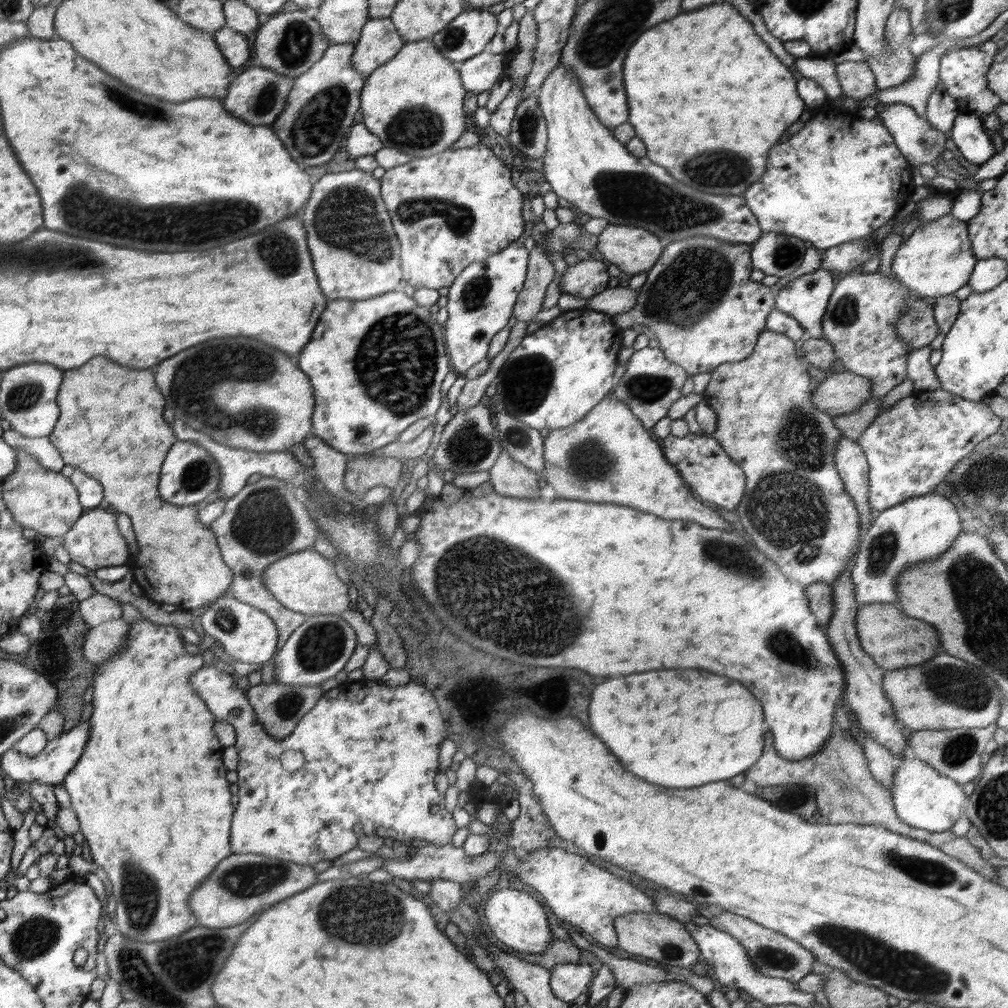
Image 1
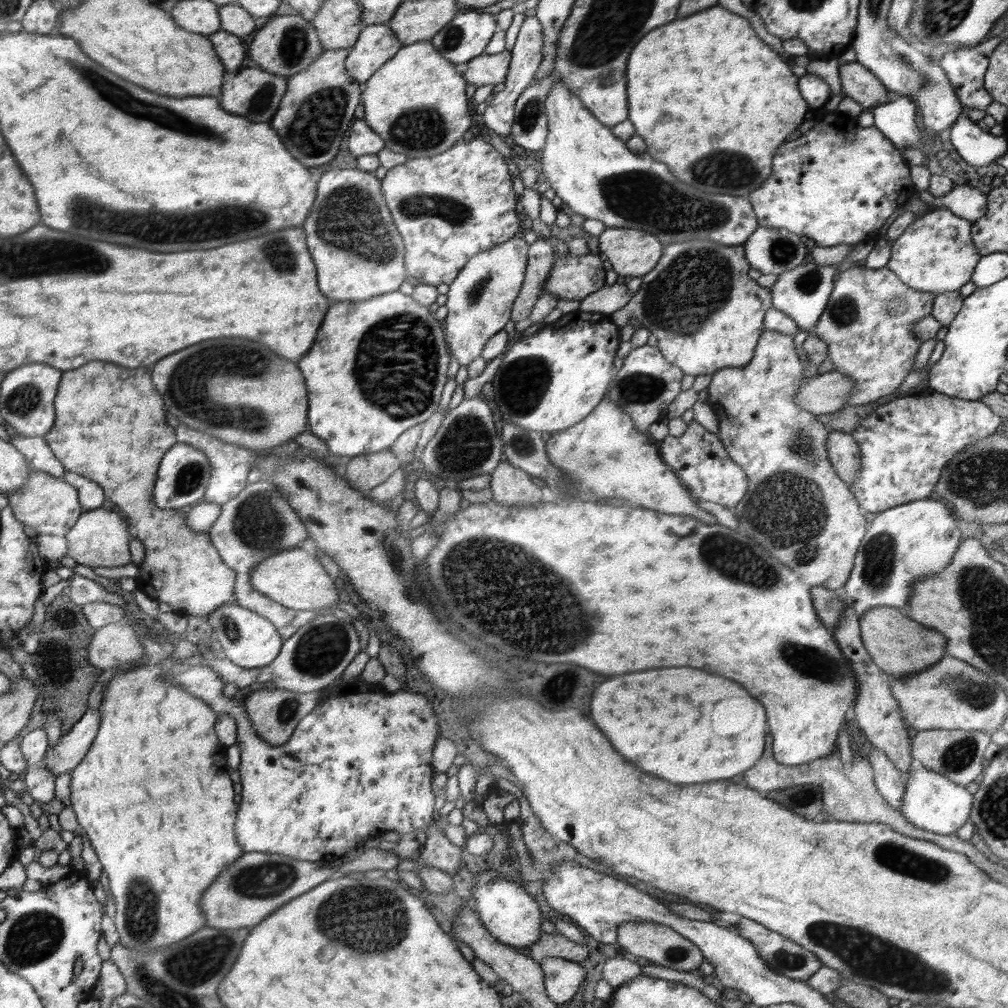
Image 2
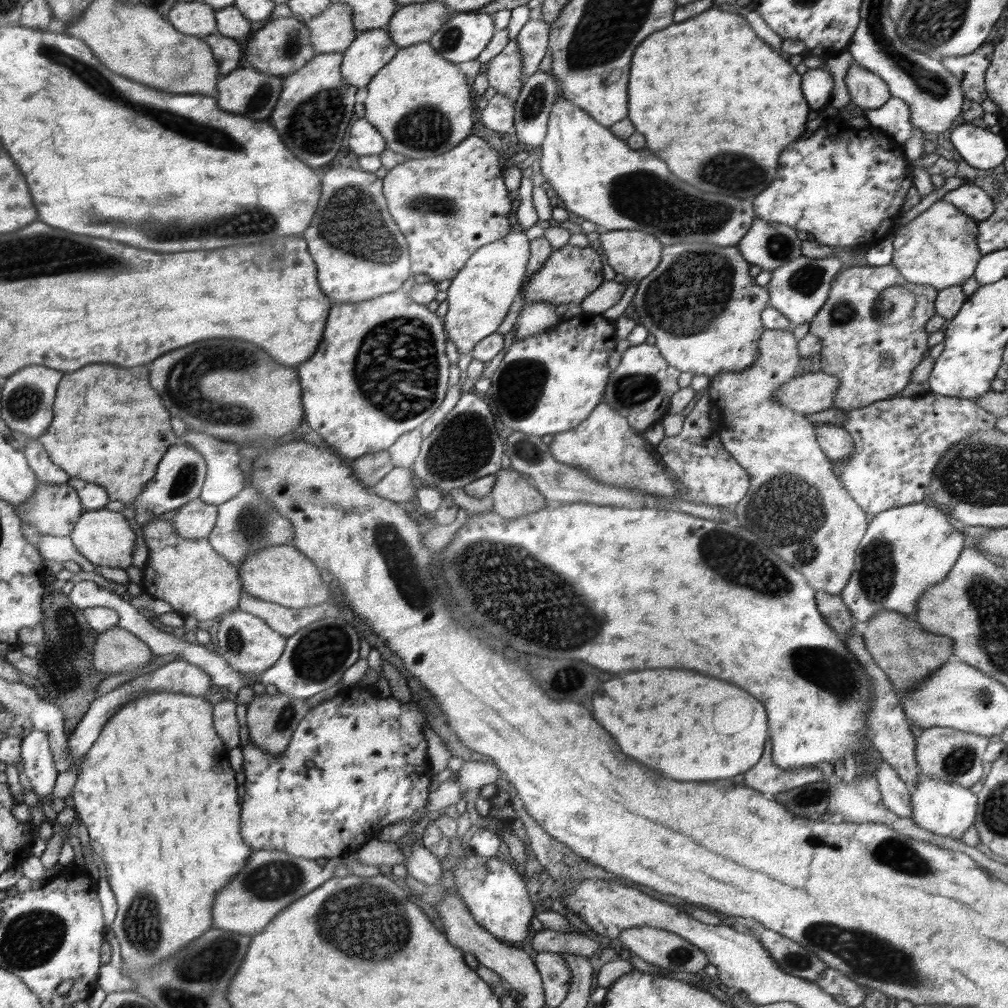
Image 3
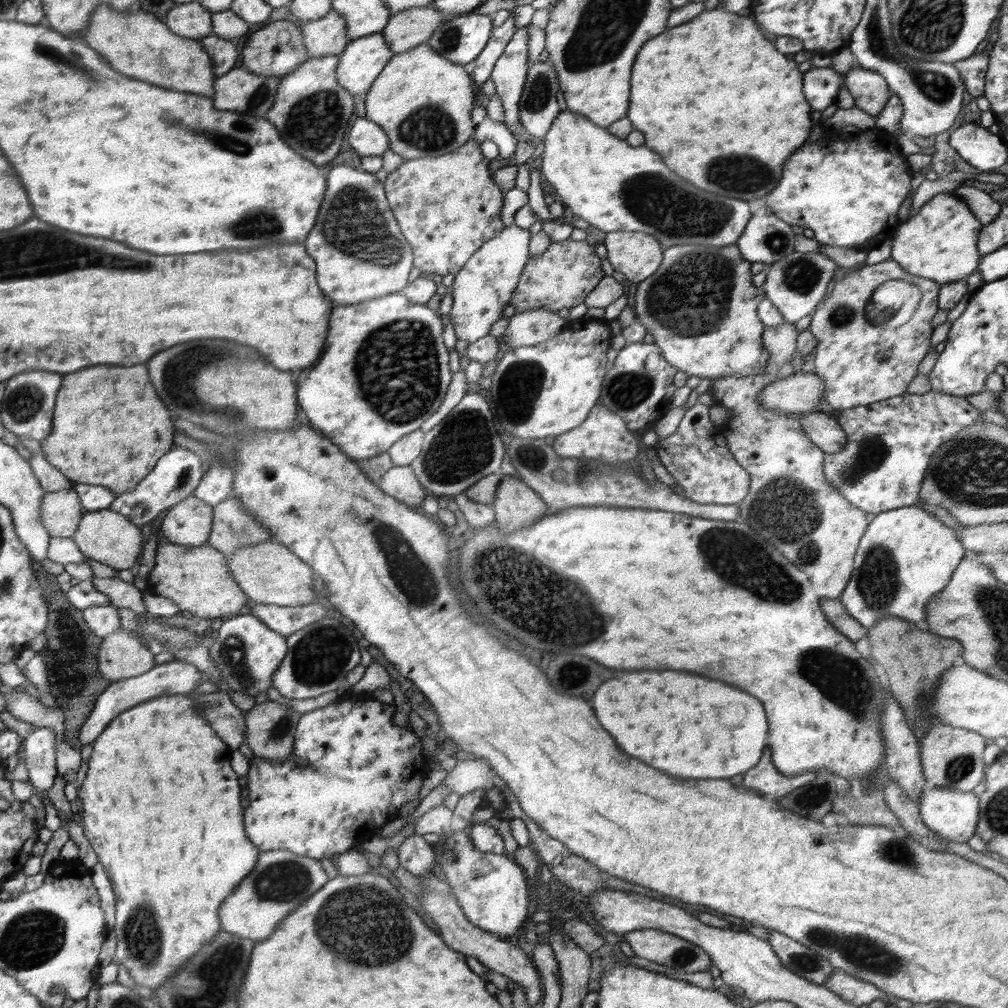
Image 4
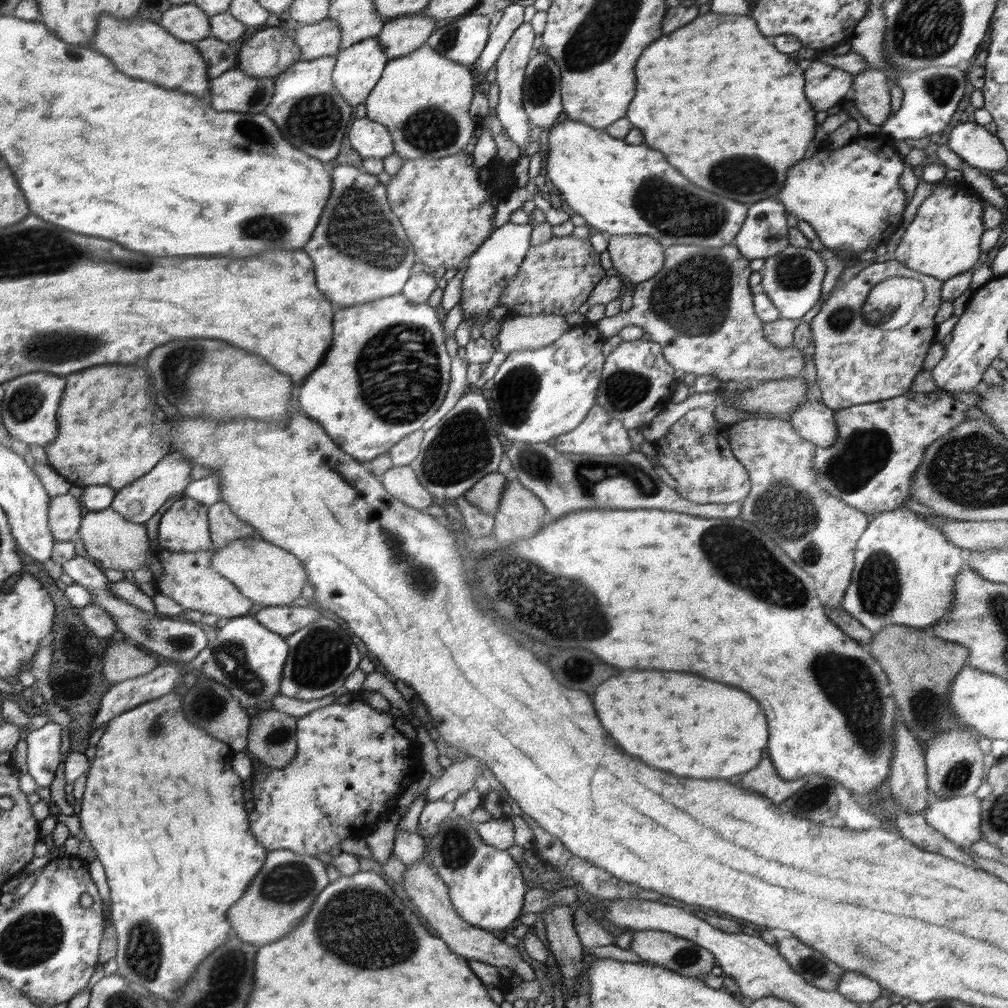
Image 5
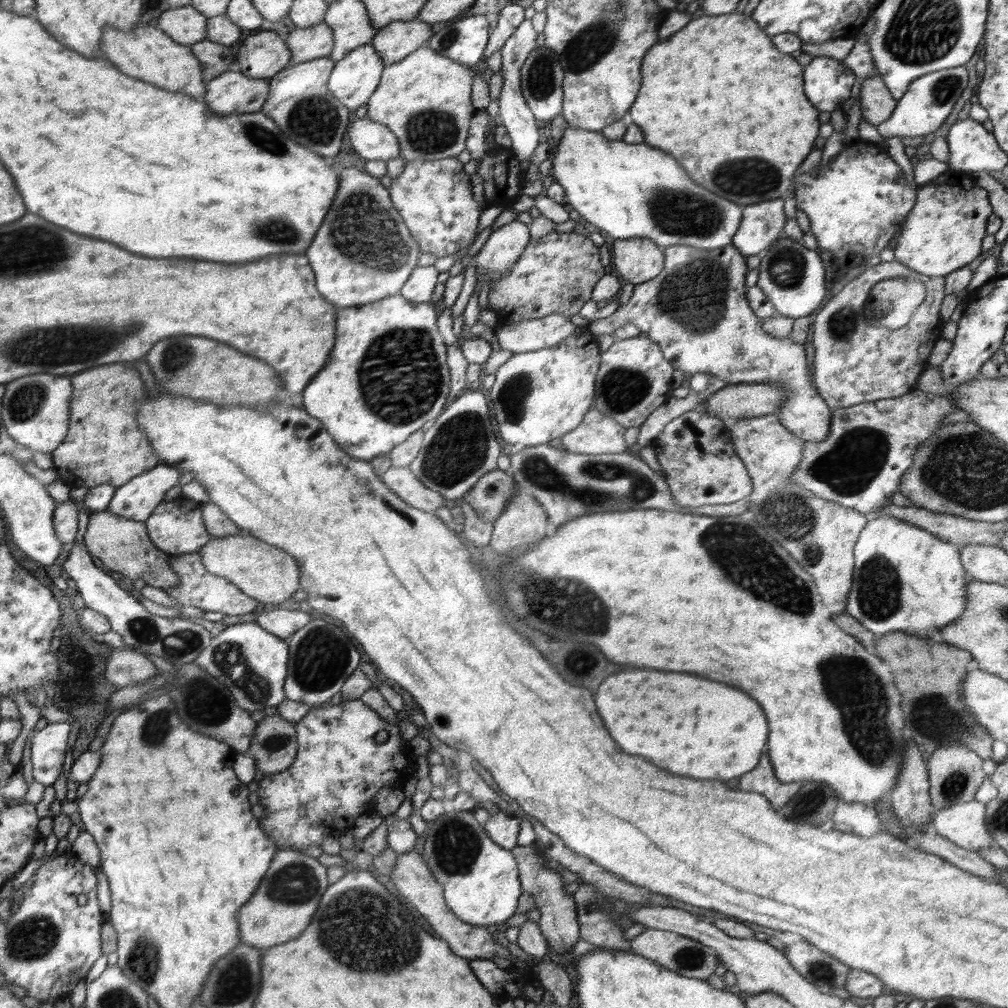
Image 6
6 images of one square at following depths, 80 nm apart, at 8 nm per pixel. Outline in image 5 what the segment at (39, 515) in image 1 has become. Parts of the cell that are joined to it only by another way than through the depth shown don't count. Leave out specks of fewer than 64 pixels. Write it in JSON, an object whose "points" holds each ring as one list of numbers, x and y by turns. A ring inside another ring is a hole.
{"points":[[69,493,52,497,49,506,49,528,56,541,70,540,80,528,82,508]]}

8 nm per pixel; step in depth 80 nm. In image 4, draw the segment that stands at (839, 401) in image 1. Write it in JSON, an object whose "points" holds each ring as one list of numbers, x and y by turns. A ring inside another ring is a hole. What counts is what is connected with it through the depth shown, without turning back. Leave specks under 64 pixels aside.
{"points":[[805,370,770,383,759,394,757,402,768,410,780,413,808,413,817,410,824,398,824,382,816,373]]}

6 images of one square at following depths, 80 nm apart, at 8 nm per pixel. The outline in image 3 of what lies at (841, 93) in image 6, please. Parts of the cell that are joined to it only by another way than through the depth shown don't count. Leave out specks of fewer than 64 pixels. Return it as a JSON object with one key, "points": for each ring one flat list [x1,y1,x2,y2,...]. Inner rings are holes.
{"points":[[824,68,808,69,802,76,804,100,810,108,823,110,829,105,834,81,832,75]]}

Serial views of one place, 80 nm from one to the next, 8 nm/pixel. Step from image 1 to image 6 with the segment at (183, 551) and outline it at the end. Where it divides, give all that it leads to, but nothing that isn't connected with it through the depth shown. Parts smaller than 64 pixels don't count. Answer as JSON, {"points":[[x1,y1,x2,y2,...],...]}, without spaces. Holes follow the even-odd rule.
{"points":[[118,363,94,370,86,370,82,374,71,375,72,381,71,401,69,402,68,432,62,444,52,452,54,468,58,478,72,488,92,488,102,484,111,484,118,488,125,485,131,478,145,473,160,464,160,458,155,454,153,445,146,438,145,431,136,420,136,410,144,398,144,382,140,373,132,364],[198,552,173,555,172,569,180,574,180,585,165,591,180,604,198,608,201,613,222,612,228,616,238,616,239,614,252,612,260,604,258,599,250,598,250,595,247,595,229,579,210,574,205,569,205,563,202,562,201,555]]}

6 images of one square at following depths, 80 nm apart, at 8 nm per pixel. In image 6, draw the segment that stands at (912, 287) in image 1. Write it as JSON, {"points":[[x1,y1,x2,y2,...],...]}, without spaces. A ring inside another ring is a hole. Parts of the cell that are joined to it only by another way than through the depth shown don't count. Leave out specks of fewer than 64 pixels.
{"points":[[947,169,917,191,916,202,893,249,895,260,916,274,945,278,983,257,981,245,988,233,986,225,992,213,988,192,973,181,970,172]]}

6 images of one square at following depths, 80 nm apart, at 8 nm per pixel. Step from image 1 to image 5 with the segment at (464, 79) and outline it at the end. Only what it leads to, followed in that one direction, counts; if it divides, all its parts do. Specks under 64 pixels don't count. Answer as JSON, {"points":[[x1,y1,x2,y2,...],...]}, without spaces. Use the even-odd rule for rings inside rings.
{"points":[[523,22,505,44,501,55,497,58,496,80,495,84,499,86,499,103,495,108,497,117,501,125,505,128,507,135,519,146,519,151,523,152,524,148,530,143,530,130,528,115,522,106,522,87,525,68,530,62,534,42,534,30,528,22]]}

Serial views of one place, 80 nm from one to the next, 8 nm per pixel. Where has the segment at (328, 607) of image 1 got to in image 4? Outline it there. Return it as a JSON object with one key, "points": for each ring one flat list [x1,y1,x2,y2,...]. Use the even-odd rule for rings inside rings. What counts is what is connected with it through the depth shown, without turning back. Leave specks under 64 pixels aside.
{"points":[[274,540,241,548,226,558,228,570,238,586,249,595,250,602,293,607,312,604,318,596,318,592,312,590,313,567,298,558,289,547]]}

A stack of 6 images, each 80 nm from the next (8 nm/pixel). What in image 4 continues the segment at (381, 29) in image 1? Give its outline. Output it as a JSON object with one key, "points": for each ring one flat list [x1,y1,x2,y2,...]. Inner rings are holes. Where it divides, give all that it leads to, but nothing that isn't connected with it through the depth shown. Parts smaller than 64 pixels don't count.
{"points":[[381,32,349,41,339,56,338,82,353,97,364,97,394,56]]}

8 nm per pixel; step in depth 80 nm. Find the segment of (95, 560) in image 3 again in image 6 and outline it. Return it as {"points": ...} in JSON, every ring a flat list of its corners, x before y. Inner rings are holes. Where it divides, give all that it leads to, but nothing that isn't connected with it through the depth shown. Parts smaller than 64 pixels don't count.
{"points":[[108,510,91,512,89,518,83,542,89,554,99,558,105,568,120,572,130,579,141,578,146,585,164,590,180,585,180,574,172,569,173,555,152,541,145,522,122,518]]}

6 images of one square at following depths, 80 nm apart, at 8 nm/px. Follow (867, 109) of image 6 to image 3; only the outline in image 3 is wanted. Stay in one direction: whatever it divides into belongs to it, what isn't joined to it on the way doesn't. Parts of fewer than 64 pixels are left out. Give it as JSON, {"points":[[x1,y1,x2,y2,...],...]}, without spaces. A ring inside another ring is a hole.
{"points":[[851,64,844,82,851,103,861,109,875,109,892,100,886,81,861,65]]}

